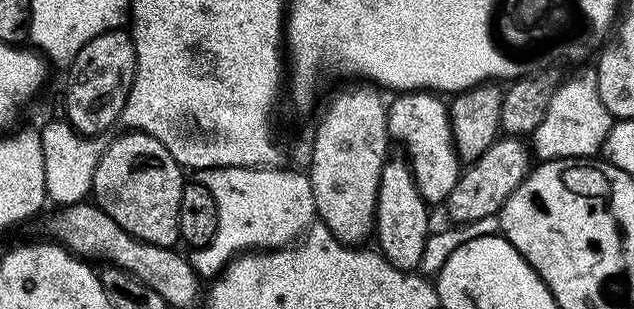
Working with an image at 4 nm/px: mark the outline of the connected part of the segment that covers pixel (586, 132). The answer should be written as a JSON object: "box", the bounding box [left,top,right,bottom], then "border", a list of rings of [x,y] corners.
{"box":[530,68,614,162],"border":[[[588,68],[566,84],[557,85],[541,125],[531,134],[530,148],[542,162],[566,157],[594,158],[603,151],[613,123],[614,118],[599,97],[597,72]]]}

